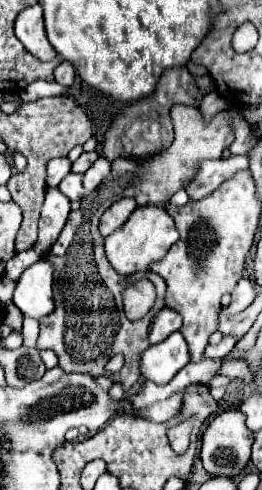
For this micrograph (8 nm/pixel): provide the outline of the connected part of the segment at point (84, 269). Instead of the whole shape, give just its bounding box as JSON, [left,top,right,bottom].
[38,106,234,390]

